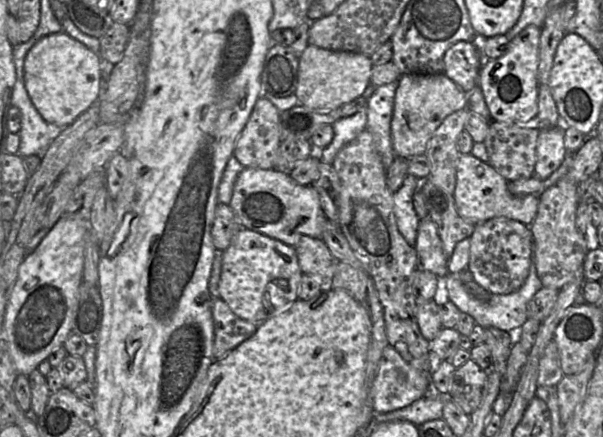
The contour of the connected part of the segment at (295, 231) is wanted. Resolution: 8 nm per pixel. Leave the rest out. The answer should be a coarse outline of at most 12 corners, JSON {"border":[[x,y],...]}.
{"border":[[244,168],[228,205],[242,227],[293,247],[327,221],[313,185]]}

